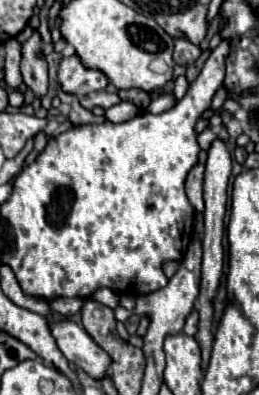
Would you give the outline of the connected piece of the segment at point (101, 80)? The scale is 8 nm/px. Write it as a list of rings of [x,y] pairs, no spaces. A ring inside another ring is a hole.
[[[71,55],[65,57],[59,65],[59,83],[63,91],[73,93],[77,97],[85,97],[93,91],[103,91],[109,79],[107,75],[103,75],[103,71],[83,67],[81,59],[77,55]]]

